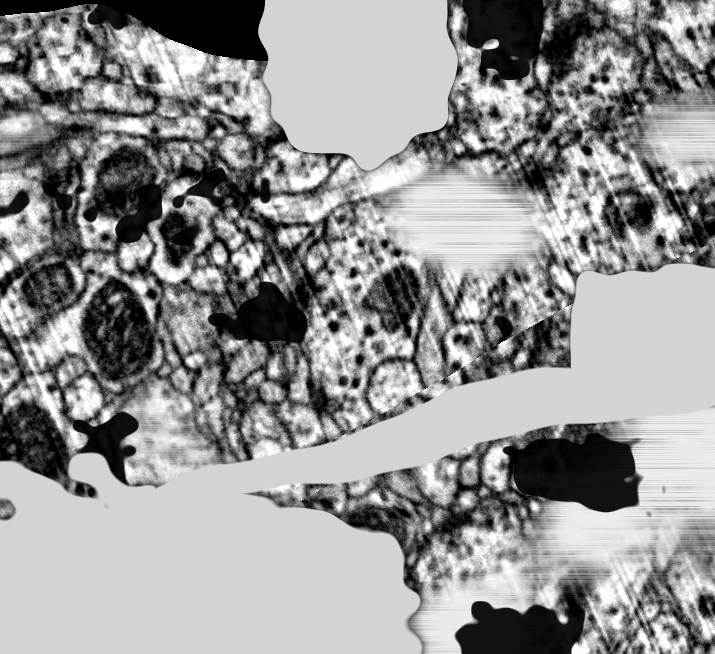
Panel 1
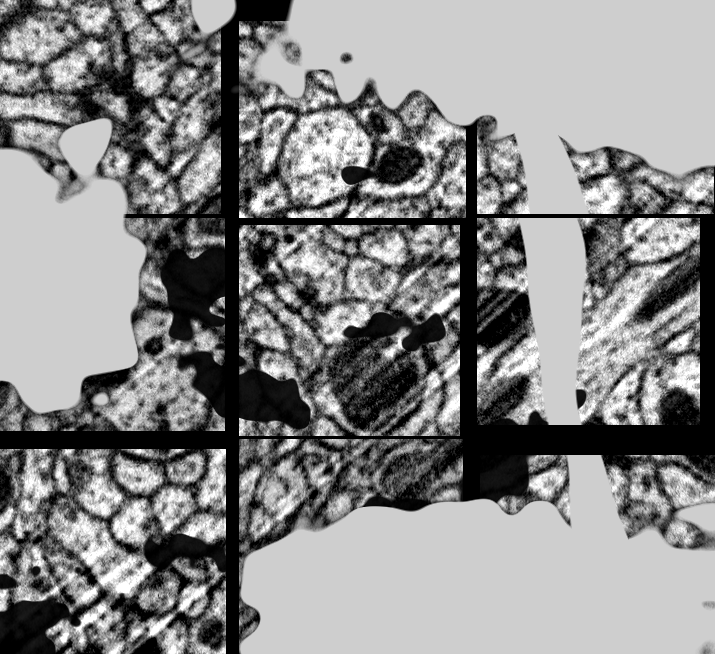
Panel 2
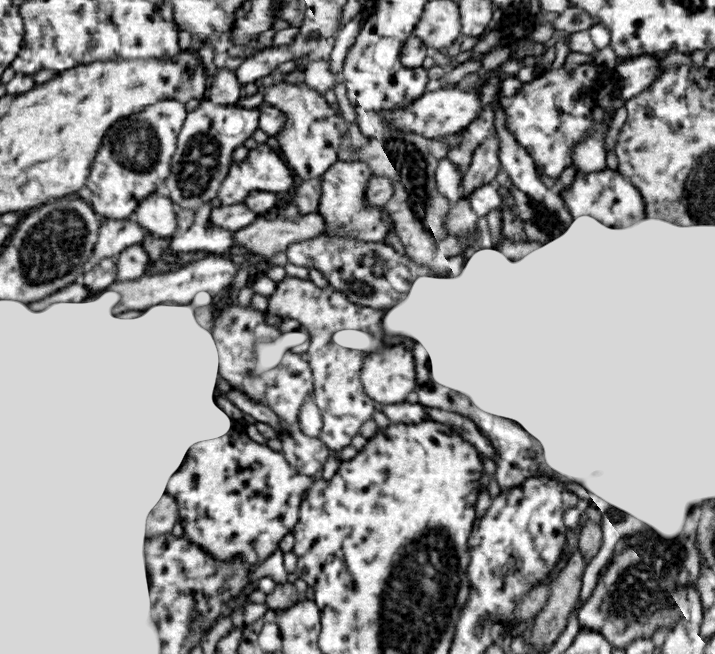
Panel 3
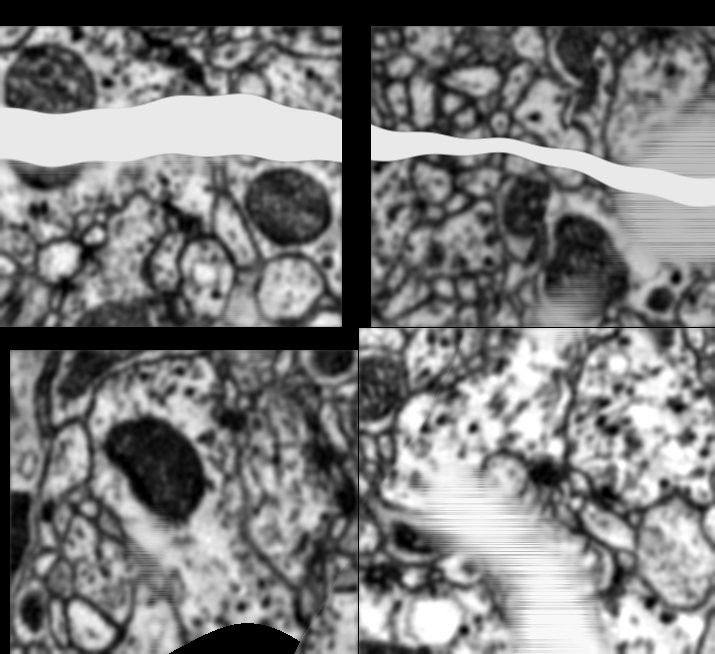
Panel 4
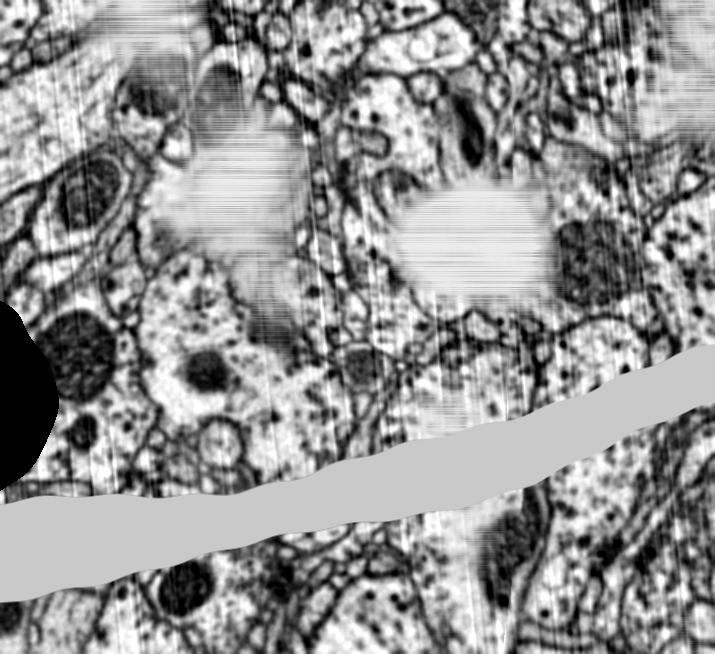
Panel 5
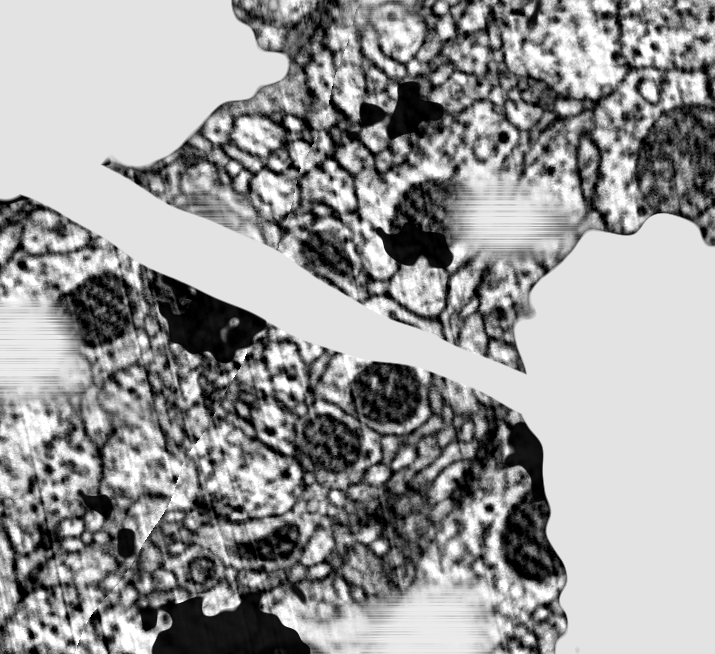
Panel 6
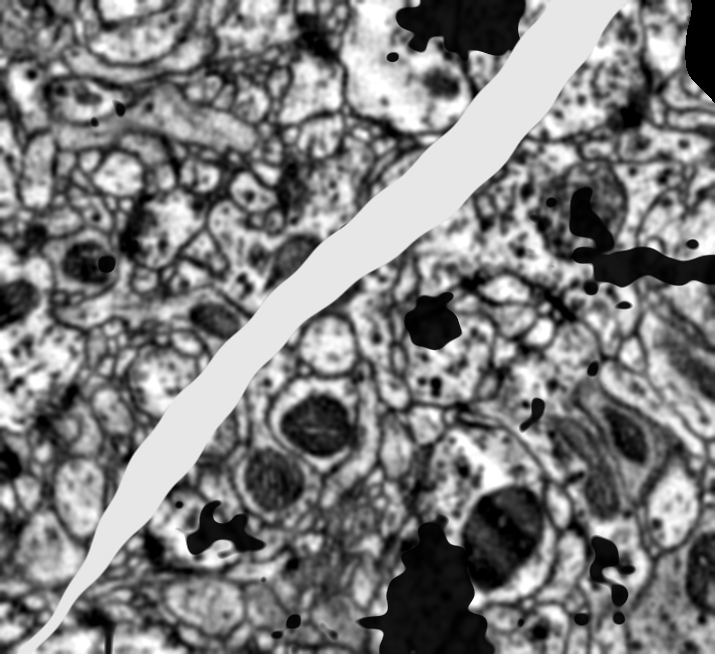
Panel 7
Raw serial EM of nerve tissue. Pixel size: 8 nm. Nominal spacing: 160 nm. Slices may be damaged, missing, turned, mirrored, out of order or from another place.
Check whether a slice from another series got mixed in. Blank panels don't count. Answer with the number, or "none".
2

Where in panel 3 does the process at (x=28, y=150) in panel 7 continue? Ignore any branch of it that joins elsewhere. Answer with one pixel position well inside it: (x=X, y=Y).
(x=156, y=214)

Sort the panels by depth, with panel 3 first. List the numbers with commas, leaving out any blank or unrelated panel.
3, 5, 1, 4, 6, 7

